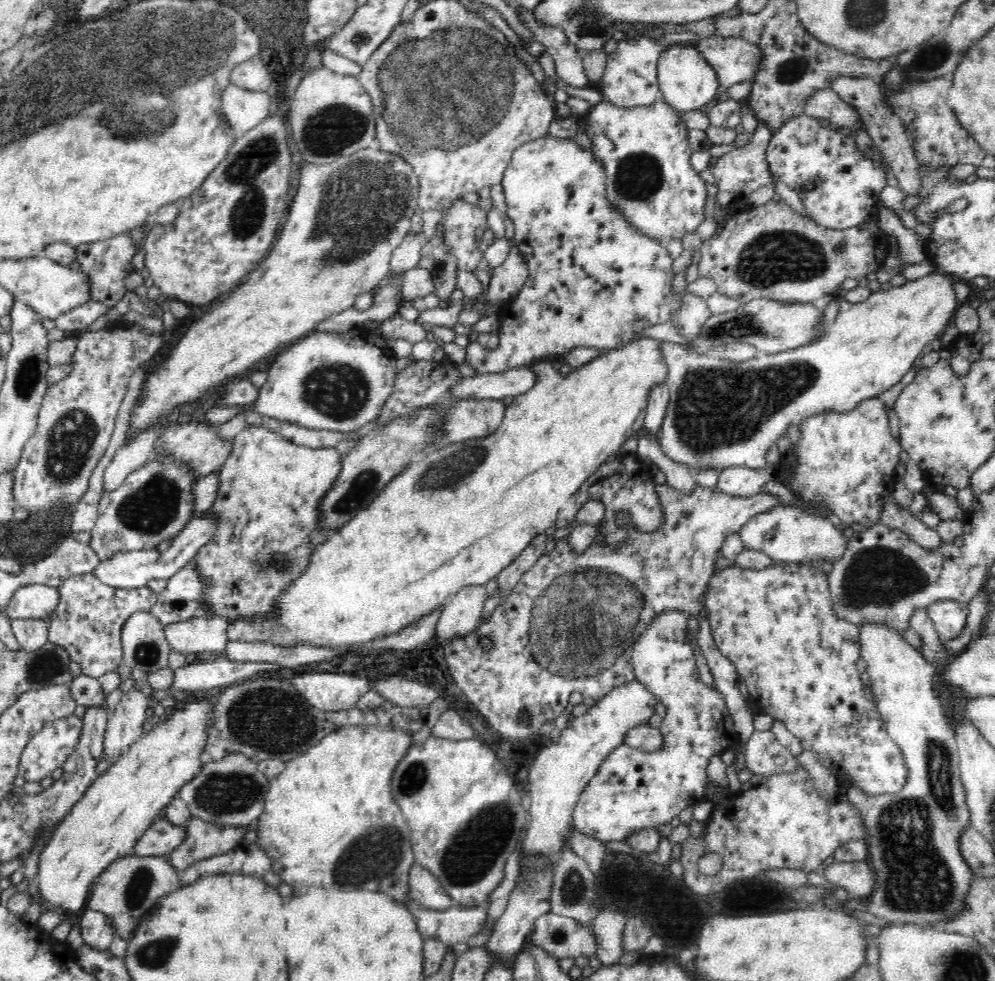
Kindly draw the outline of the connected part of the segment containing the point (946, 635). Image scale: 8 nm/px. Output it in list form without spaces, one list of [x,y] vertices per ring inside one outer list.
[[[954,600],[932,602],[926,612],[930,617],[938,637],[943,641],[954,640],[962,634],[968,620],[968,605]]]

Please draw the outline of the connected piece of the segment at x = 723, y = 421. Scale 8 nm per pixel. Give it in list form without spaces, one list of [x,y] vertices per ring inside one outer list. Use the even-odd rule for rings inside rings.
[[[930,274],[926,278],[920,280],[906,281],[904,286],[893,287],[887,285],[883,290],[876,291],[860,303],[850,303],[844,299],[843,294],[840,293],[840,287],[834,292],[835,301],[839,304],[839,312],[835,320],[825,326],[824,334],[816,340],[810,342],[806,346],[798,347],[796,350],[790,349],[782,351],[773,355],[759,354],[753,359],[744,362],[732,362],[727,359],[714,360],[710,356],[700,355],[698,353],[684,352],[682,345],[676,342],[664,342],[664,359],[666,364],[670,364],[670,376],[668,376],[668,394],[670,395],[670,402],[664,417],[663,425],[660,429],[659,444],[662,452],[678,464],[685,464],[693,473],[699,471],[706,471],[707,469],[716,469],[717,472],[722,471],[732,466],[748,467],[751,470],[762,470],[767,466],[767,453],[776,447],[776,443],[780,440],[780,436],[784,436],[788,432],[788,426],[802,421],[804,417],[820,409],[836,409],[836,411],[845,411],[851,409],[858,401],[866,398],[874,398],[880,396],[886,390],[890,390],[894,384],[900,382],[904,378],[904,374],[912,368],[916,358],[926,351],[925,347],[930,344],[932,340],[940,338],[949,325],[952,325],[952,318],[960,302],[956,300],[954,294],[954,278],[948,274]],[[694,386],[698,386],[698,392],[682,392],[682,390],[692,390]]]

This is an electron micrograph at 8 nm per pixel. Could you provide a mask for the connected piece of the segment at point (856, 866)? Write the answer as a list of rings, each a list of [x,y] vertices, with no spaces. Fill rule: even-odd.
[[[866,858],[858,862],[833,861],[820,872],[826,880],[833,881],[850,895],[862,900],[874,890],[876,884],[876,875]]]

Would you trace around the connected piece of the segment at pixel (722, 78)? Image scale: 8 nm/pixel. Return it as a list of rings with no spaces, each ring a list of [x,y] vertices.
[[[717,34],[700,39],[690,45],[716,71],[718,90],[739,82],[754,81],[760,58],[763,57],[763,49],[758,44]]]

